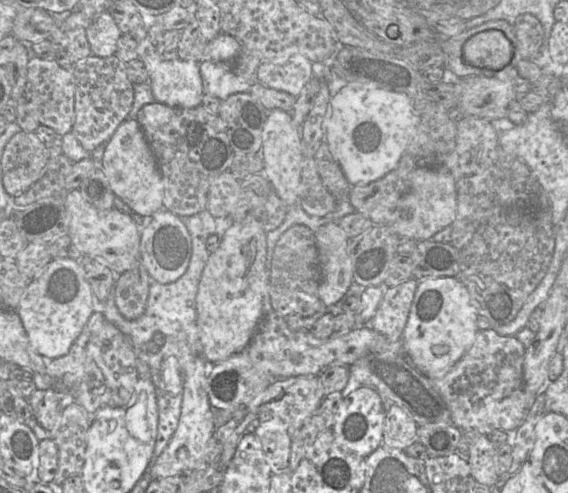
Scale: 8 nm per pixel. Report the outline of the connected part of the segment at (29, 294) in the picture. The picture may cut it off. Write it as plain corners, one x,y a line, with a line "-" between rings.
70,258
52,259
35,279
29,281
16,312
32,348
39,355
50,359
66,355
94,312
93,293
78,260

